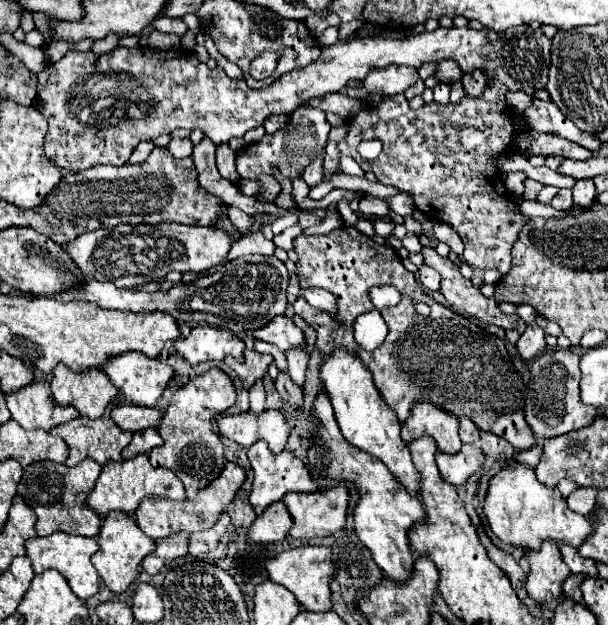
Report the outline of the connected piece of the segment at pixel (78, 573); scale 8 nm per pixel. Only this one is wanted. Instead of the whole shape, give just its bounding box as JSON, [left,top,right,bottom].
[25,532,99,600]

